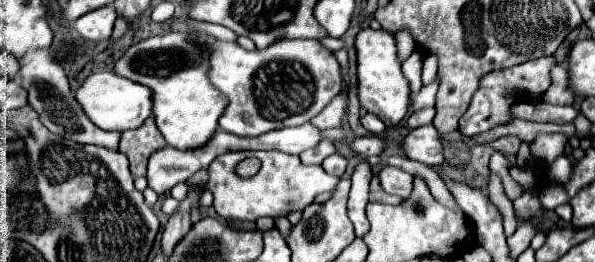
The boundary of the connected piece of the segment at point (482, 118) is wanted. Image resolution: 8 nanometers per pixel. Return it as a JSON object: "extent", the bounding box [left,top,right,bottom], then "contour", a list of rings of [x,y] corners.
{"extent":[458,56,554,136],"contour":[[[548,56],[548,58],[536,58],[536,60],[528,60],[524,64],[518,64],[514,68],[508,68],[508,70],[498,70],[498,72],[490,72],[482,78],[482,84],[480,88],[476,90],[472,102],[470,102],[470,108],[466,110],[466,114],[460,118],[460,126],[458,130],[464,134],[464,136],[474,136],[474,134],[480,134],[480,132],[486,132],[498,124],[504,124],[504,122],[510,122],[510,106],[516,103],[517,96],[509,95],[512,91],[522,90],[524,94],[542,94],[548,86],[550,86],[550,68],[554,66],[554,58]]]}

